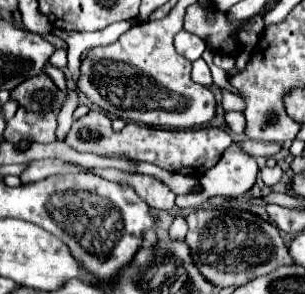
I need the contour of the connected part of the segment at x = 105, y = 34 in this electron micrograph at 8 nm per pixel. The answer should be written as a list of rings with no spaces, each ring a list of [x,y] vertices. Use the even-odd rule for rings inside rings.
[[[121,21],[121,23],[113,23],[113,25],[105,27],[103,31],[94,32],[65,31],[53,28],[52,33],[64,40],[68,45],[67,67],[71,71],[71,77],[73,77],[75,85],[77,85],[77,79],[80,76],[81,56],[86,48],[105,46],[113,43],[131,25],[133,23],[129,23],[129,21]]]

